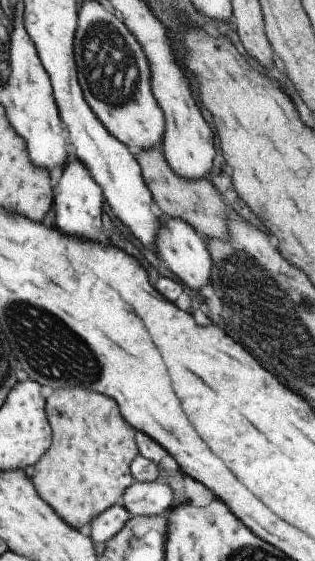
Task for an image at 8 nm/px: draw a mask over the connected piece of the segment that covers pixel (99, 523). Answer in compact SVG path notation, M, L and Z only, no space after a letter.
M120 504L114 505L111 509L105 510L99 517L96 517L87 527L92 542L107 543L113 536L116 536L122 527L133 516Z

